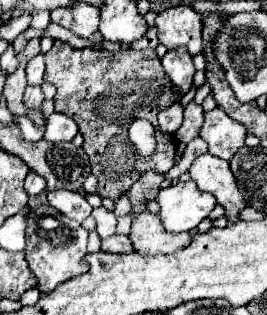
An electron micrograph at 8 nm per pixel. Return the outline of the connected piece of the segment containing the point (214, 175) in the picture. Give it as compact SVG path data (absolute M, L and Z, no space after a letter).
M205 153L193 161L189 173L199 189L209 191L217 197L219 205L223 205L225 209L227 221L233 221L233 223L239 221L239 213L247 207L247 203L237 187L237 181L227 161L221 161L215 155Z

